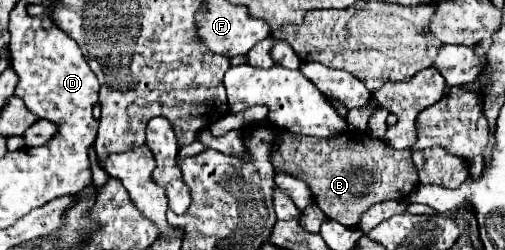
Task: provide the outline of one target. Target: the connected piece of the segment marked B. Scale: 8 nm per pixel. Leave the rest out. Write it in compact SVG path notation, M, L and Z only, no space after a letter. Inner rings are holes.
M348 130L332 140L316 140L312 136L296 136L292 132L284 132L284 136L278 136L270 160L276 170L288 172L310 186L318 208L326 214L328 220L336 220L354 228L358 226L360 216L372 204L378 204L378 192L388 192L384 200L404 200L412 192L418 182L418 172L412 164L411 155L410 149L392 148L368 132ZM374 186L382 190L374 190Z

